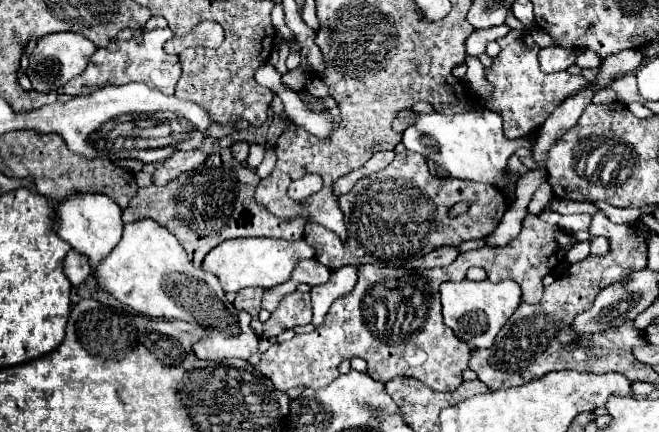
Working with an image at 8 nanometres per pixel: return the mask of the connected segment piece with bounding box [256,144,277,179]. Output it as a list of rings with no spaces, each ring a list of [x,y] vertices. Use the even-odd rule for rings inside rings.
[[[265,144],[265,146],[266,156],[261,165],[256,169],[256,173],[261,179],[268,177],[272,173],[277,161],[274,147],[269,144]]]

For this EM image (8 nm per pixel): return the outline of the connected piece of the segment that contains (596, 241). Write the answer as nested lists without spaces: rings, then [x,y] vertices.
[[[594,236],[590,242],[590,254],[592,256],[604,256],[604,254],[608,254],[608,248],[610,248],[610,242],[602,236]]]

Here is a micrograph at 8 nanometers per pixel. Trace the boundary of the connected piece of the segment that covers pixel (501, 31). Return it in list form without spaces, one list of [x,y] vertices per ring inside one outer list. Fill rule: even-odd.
[[[500,24],[500,26],[494,26],[488,29],[474,30],[466,40],[466,53],[468,56],[478,58],[480,54],[484,54],[488,40],[498,40],[498,38],[506,36],[508,30],[510,28],[506,24]]]

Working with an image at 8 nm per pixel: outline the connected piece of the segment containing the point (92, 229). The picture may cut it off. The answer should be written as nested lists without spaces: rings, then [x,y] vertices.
[[[74,194],[64,202],[56,204],[56,214],[58,214],[58,236],[66,240],[76,252],[88,256],[92,270],[118,244],[124,228],[120,206],[112,198],[106,198],[102,194]]]

